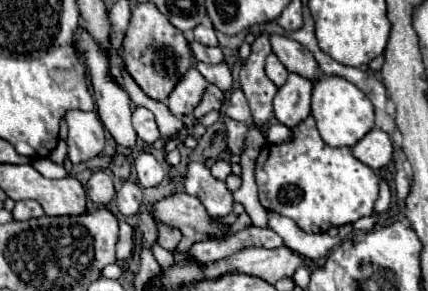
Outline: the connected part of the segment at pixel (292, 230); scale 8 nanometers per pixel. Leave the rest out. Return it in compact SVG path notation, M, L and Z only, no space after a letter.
M269 213L269 227L283 239L285 245L289 245L293 251L301 253L307 259L319 259L325 257L327 251L331 251L335 245L340 244L344 238L353 231L353 225L346 224L340 227L337 236L331 237L327 233L305 233L297 227L297 223L293 223L293 219L277 215L277 213Z

